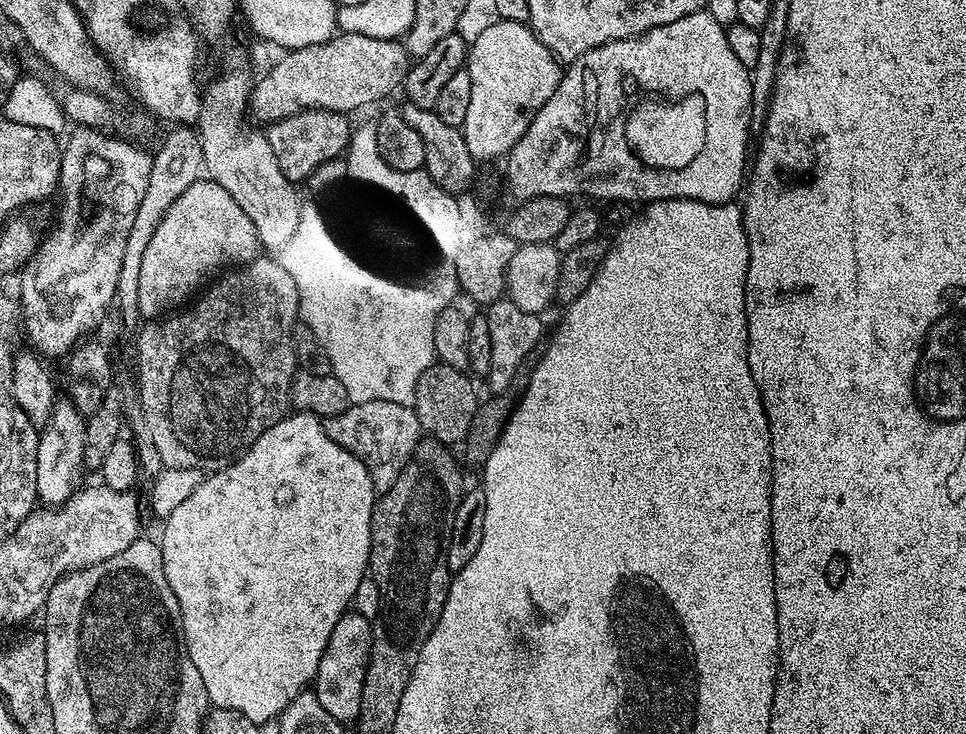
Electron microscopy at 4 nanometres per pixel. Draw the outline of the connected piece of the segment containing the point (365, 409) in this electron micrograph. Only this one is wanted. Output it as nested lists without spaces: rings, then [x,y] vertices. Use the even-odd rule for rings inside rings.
[[[362,402],[349,404],[342,414],[329,416],[323,421],[324,433],[338,446],[342,446],[354,458],[366,466],[377,493],[383,494],[398,482],[402,470],[414,459],[422,443],[422,429],[415,407],[398,402]]]

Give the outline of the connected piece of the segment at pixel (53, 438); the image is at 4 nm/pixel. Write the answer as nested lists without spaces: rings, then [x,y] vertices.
[[[57,399],[52,417],[40,432],[36,459],[36,498],[41,505],[59,506],[66,503],[81,487],[86,467],[84,451],[87,442],[85,413],[71,399]]]

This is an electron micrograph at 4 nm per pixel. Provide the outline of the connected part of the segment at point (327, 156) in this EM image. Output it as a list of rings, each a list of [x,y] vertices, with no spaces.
[[[312,108],[267,125],[266,135],[274,150],[274,158],[278,158],[278,166],[282,166],[282,174],[293,182],[304,182],[324,162],[341,159],[352,141],[353,125],[348,124],[348,120],[349,117],[343,112]]]

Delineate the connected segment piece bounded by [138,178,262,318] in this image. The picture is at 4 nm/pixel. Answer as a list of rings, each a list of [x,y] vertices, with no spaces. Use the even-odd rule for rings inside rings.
[[[196,180],[194,186],[190,186],[190,190],[186,190],[186,194],[182,194],[170,210],[166,210],[143,255],[142,274],[138,282],[139,315],[163,318],[175,313],[213,279],[212,272],[219,273],[249,264],[261,252],[258,230],[254,230],[254,222],[246,218],[242,206],[238,206],[238,202],[234,202],[234,198],[230,198],[230,194],[226,194],[226,190],[222,190],[222,186],[213,180]]]

